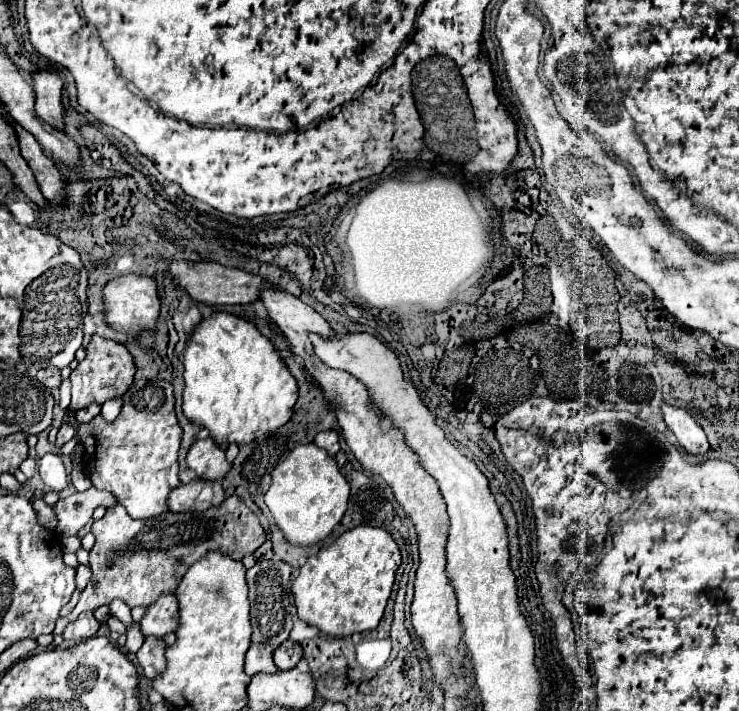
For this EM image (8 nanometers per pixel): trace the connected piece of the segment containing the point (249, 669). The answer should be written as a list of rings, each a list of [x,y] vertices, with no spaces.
[[[268,641],[252,643],[250,649],[246,651],[246,659],[244,659],[246,673],[248,675],[254,675],[258,671],[266,671],[266,673],[278,671],[274,667],[274,661],[272,661],[272,651],[274,651],[274,645],[270,645]]]

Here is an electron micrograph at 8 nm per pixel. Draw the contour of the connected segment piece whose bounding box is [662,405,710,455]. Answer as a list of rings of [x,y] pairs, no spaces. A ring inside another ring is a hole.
[[[662,405],[662,413],[664,413],[664,421],[668,429],[676,435],[678,443],[684,447],[688,455],[708,453],[710,443],[706,439],[706,433],[686,409],[680,409],[674,405]]]

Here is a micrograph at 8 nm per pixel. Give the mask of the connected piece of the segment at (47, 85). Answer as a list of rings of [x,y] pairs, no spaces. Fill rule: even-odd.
[[[34,73],[36,113],[52,127],[64,131],[64,107],[62,107],[62,81],[54,73]]]

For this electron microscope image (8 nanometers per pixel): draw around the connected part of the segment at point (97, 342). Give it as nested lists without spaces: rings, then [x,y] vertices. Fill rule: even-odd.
[[[94,335],[88,349],[86,349],[86,359],[80,361],[78,367],[70,375],[70,381],[72,381],[70,409],[78,411],[78,409],[84,409],[90,403],[102,405],[108,399],[122,397],[130,389],[134,373],[136,373],[134,359],[132,359],[130,351],[122,343],[116,343],[116,341],[102,339],[98,335]]]

